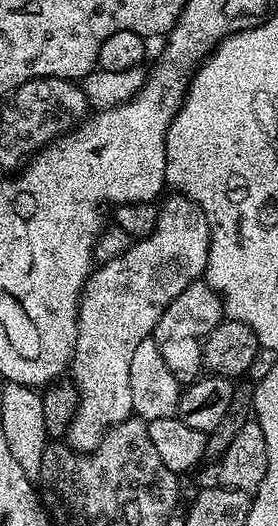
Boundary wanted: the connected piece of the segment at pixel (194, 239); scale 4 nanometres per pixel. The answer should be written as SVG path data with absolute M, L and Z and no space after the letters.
M184 196L166 197L160 203L158 220L148 237L134 241L130 250L110 260L106 266L98 265L85 281L81 302L77 305L77 339L73 345L71 377L77 386L80 405L70 420L67 445L70 450L88 452L101 443L110 426L127 420L133 414L131 404L131 352L144 338L150 337L159 324L159 316L187 288L198 281L207 268L209 255L209 225L203 212L191 199Z

